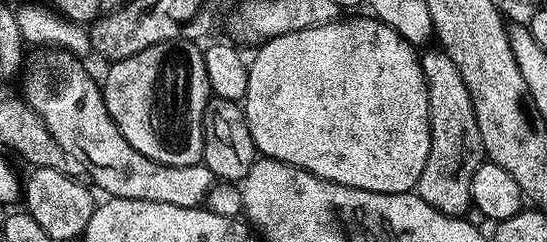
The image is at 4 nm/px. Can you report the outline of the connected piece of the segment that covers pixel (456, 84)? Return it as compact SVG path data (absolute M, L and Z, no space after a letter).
M442 51L426 53L422 54L421 60L429 95L431 146L425 171L421 171L421 179L417 179L414 192L425 199L429 207L450 217L463 217L472 208L473 174L485 160L481 127L477 127L473 99L469 95L469 87L465 87L465 79L461 79L461 71L457 71L457 63Z

